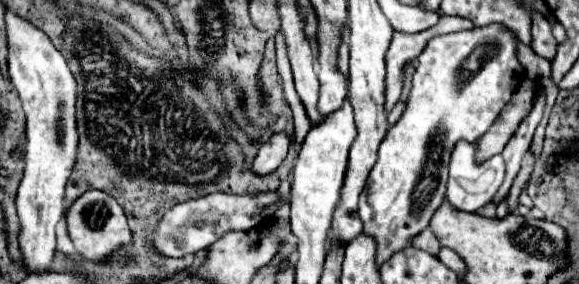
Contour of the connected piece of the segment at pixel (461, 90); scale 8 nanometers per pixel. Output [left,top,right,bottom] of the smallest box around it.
[359,24,525,264]

